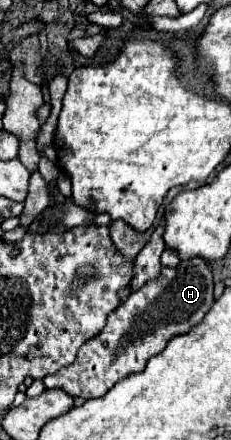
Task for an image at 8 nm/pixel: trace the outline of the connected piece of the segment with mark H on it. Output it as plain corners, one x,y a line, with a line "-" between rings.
187,259
177,267
163,267
157,279
133,291
107,319
103,331
79,347
77,359
43,379
47,389
63,389
71,397
93,399
105,395
117,381
145,369
153,355
159,355
171,337
197,325
213,305
213,275
205,259

